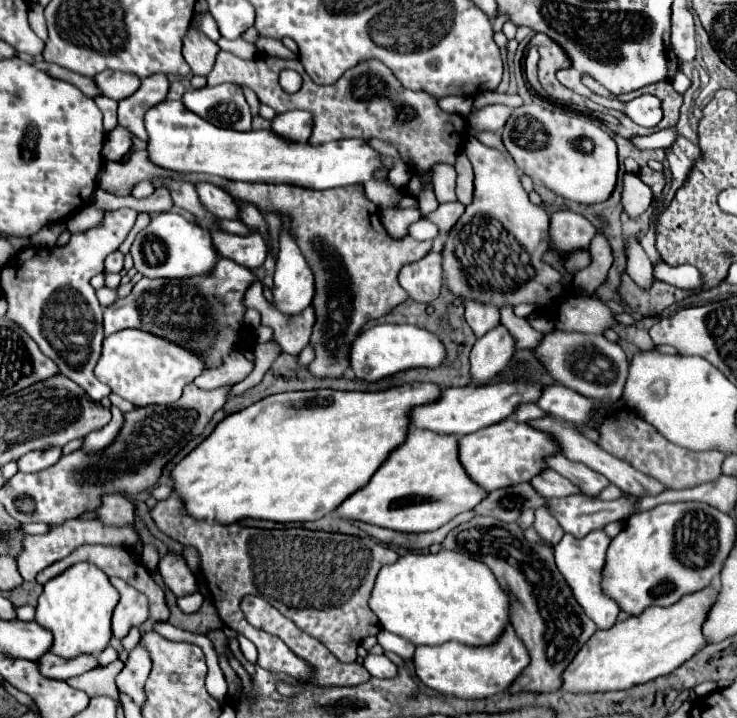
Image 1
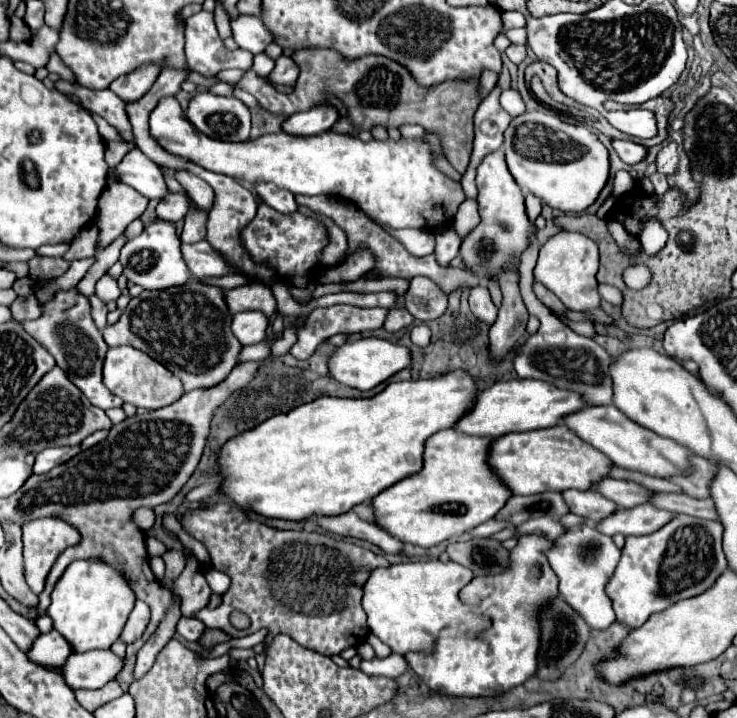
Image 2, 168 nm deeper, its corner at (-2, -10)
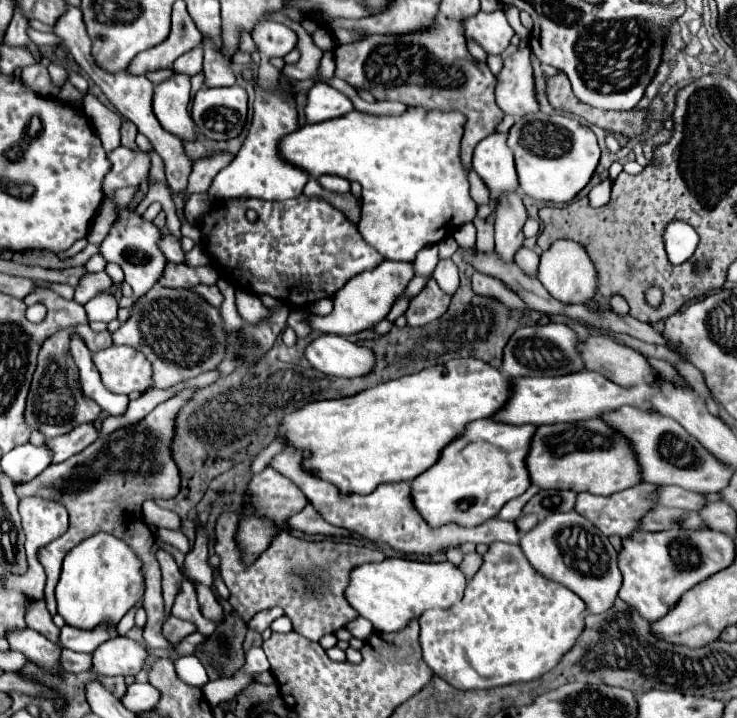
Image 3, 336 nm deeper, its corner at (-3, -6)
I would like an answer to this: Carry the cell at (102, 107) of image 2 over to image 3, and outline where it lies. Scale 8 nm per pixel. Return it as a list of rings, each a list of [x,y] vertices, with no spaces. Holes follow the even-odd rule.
[[[123,121],[123,127],[121,127],[121,145],[127,147],[127,149],[139,149],[137,143],[135,143],[135,135],[137,135],[135,125],[129,123],[129,121]]]

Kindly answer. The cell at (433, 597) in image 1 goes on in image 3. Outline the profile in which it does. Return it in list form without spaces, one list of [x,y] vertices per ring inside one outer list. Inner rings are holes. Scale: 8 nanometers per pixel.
[[[391,557],[383,559],[381,563],[363,563],[355,567],[349,575],[345,597],[361,617],[373,623],[375,629],[391,633],[403,629],[409,623],[409,619],[419,617],[427,609],[451,607],[457,599],[463,597],[465,585],[465,575],[449,561],[423,563]]]

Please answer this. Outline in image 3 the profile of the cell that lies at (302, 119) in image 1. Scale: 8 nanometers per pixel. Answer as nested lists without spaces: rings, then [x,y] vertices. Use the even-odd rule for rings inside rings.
[[[315,83],[309,91],[305,115],[307,115],[309,123],[319,123],[319,121],[329,121],[329,119],[347,115],[353,109],[355,107],[345,93],[333,89],[325,83]]]

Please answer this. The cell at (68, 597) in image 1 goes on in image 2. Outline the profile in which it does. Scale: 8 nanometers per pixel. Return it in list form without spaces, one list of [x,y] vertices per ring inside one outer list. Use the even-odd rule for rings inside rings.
[[[74,561],[58,579],[50,597],[48,615],[54,629],[70,643],[74,653],[90,649],[110,649],[134,607],[134,593],[128,583],[106,563]]]

